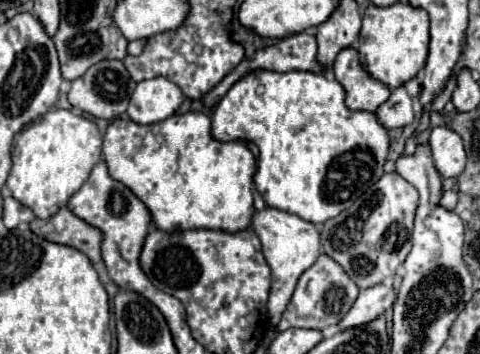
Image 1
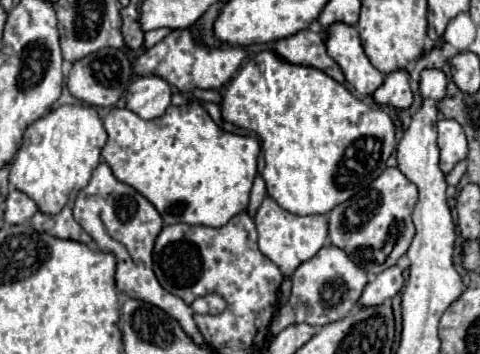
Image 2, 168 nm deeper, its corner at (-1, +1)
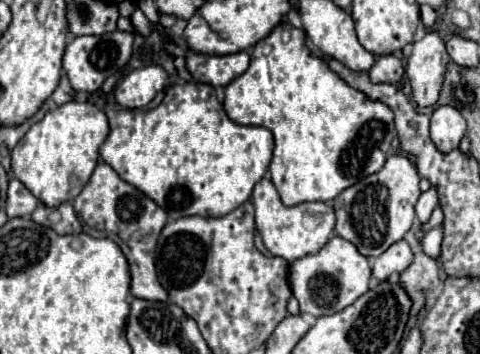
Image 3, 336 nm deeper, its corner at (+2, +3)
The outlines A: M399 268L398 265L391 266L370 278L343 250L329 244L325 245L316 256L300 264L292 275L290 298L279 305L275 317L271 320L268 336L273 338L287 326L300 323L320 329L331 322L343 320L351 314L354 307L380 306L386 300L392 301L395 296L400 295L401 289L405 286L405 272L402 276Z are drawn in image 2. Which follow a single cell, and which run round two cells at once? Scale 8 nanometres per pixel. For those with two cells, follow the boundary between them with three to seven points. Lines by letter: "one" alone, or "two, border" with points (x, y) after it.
A: two, border (370, 278), (357, 299), (357, 306)

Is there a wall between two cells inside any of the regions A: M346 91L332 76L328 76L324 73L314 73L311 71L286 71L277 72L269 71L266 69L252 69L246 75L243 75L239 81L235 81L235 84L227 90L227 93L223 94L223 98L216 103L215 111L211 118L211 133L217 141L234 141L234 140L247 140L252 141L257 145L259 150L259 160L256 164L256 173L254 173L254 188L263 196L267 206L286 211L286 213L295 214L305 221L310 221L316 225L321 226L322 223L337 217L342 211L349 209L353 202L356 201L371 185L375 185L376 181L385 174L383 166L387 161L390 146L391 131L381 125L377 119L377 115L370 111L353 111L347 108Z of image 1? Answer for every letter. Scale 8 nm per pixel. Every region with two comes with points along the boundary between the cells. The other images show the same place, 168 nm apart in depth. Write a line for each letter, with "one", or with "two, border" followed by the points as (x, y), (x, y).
A: one

